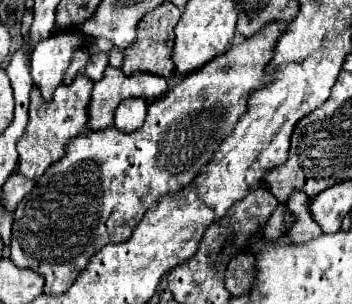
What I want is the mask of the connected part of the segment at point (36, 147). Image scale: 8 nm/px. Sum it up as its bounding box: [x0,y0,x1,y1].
[18,72,92,180]

